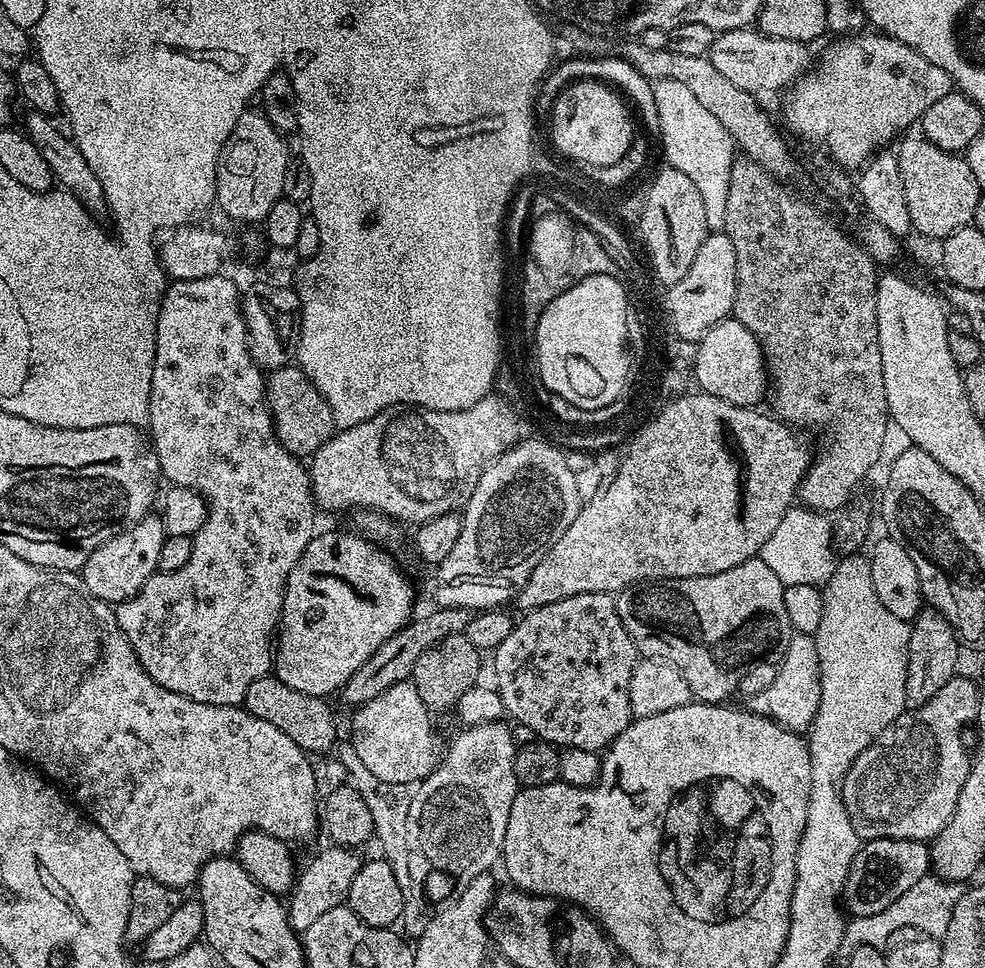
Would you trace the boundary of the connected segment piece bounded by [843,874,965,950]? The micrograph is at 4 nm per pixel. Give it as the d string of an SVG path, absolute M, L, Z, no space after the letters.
M935 874L926 875L885 910L879 911L878 914L849 919L844 929L843 947L851 950L866 945L883 949L891 941L894 933L904 928L918 929L922 933L941 939L950 926L954 905L961 898L964 889L959 881L946 881Z

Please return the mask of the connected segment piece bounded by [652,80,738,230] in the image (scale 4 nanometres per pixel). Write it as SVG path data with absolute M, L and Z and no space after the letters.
M657 80L652 85L658 110L658 144L666 148L668 167L682 170L702 198L702 211L706 214L709 230L723 229L726 222L726 197L730 190L732 161L737 159L738 149L726 126L705 110L698 98L690 94L687 86L673 80Z

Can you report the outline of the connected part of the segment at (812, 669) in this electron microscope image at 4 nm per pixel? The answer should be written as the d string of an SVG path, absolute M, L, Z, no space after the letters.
M806 632L793 634L790 638L790 646L778 662L777 668L780 669L777 670L776 677L753 698L750 704L751 711L760 716L769 716L775 724L780 724L791 732L807 733L818 714L818 702L822 694L815 639Z

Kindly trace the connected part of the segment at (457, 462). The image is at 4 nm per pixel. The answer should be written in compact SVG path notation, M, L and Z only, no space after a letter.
M499 394L486 395L466 410L443 412L415 406L383 408L366 422L339 429L312 453L307 465L312 498L317 509L323 511L324 508L328 512L345 513L371 510L411 526L419 526L447 512L459 513L474 494L485 470L521 439L518 421L512 405Z

